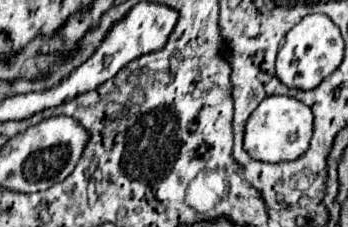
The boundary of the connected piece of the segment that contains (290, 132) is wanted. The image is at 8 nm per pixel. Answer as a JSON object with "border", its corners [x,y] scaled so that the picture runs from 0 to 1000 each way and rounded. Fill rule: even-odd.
{"border":[[[825,423],[761,432],[716,511],[704,555],[704,661],[721,696],[756,714],[830,714],[853,705],[888,661],[899,608],[899,493],[888,467]]]}

